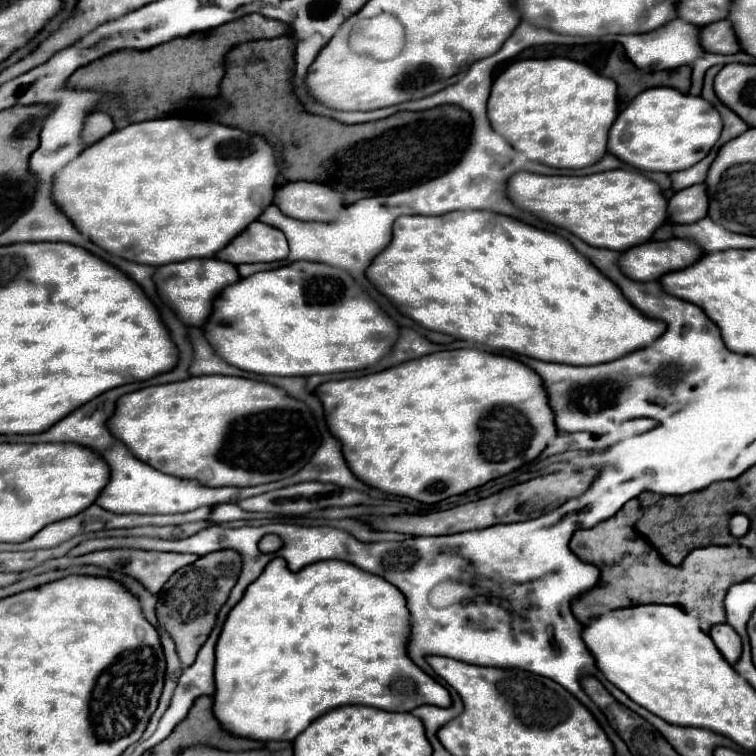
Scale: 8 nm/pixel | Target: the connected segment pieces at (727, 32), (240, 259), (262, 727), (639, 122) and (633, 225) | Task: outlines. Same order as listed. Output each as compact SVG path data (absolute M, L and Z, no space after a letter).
M728 19L726 21L716 21L714 25L702 27L702 33L698 35L698 39L702 41L704 49L710 49L710 53L730 55L730 53L738 53L740 51L738 39L736 39Z
M254 221L238 237L234 237L222 253L216 253L216 257L232 265L282 261L288 257L288 241L280 229Z
M276 557L232 607L218 637L214 715L224 731L238 737L256 735L258 741L294 741L314 719L350 703L384 711L412 711L418 705L450 707L446 687L410 661L406 653L408 635L406 599L386 579L364 573L346 561L318 561L294 573L282 557Z
M670 87L646 89L618 113L608 133L608 153L640 171L674 173L702 161L722 131L718 111L702 97L684 95Z
M614 169L594 175L536 175L518 171L506 181L508 199L524 211L536 217L568 229L576 237L582 237L588 245L626 251L634 245L646 243L652 233L666 221L666 199L660 187L636 171Z

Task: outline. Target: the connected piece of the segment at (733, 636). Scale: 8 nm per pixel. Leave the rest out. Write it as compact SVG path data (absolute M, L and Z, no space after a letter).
M714 625L710 629L710 637L714 641L714 645L718 647L718 651L722 653L722 657L726 657L726 661L730 665L734 665L740 659L742 653L742 641L738 637L738 633L730 627L730 625Z

